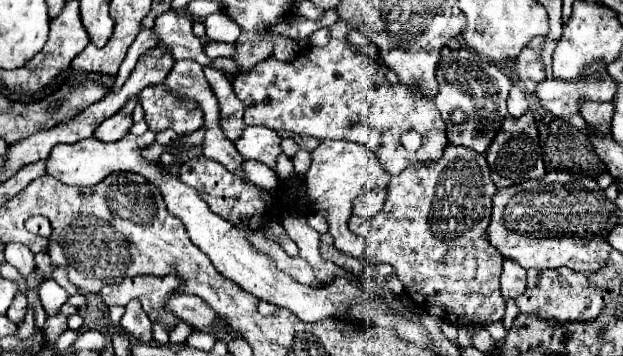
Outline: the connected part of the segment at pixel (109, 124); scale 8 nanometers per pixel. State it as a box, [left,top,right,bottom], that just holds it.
[94,98,136,142]

